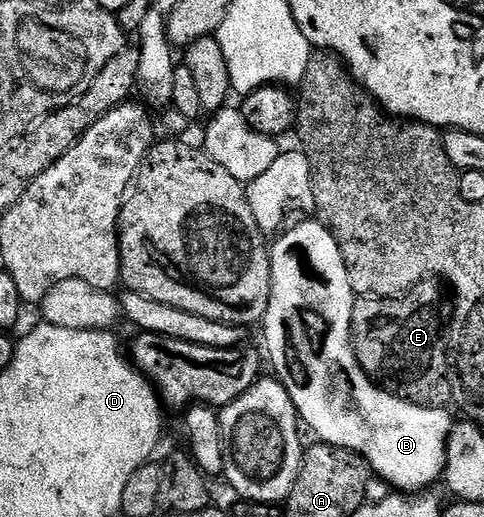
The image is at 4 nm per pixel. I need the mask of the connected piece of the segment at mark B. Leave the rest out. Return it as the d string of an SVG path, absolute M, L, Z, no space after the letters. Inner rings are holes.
M316 219L304 221L292 229L287 228L271 246L270 266L272 267L273 291L269 296L268 311L265 313L265 319L260 322L260 330L266 336L265 356L268 358L268 365L274 368L273 376L282 382L282 386L288 391L292 403L298 409L299 418L315 433L319 442L351 449L353 453L358 453L369 463L371 470L378 473L387 481L388 484L394 485L398 491L426 491L431 488L430 485L434 480L443 476L446 467L446 444L450 428L456 424L455 418L450 418L449 408L434 408L432 406L418 406L416 403L405 401L396 395L389 393L388 390L382 389L381 386L374 384L370 376L360 367L360 363L354 354L354 345L350 342L350 328L352 327L352 307L355 303L352 285L348 280L347 264L344 263L343 253L340 251L339 244L336 243L335 237L329 228Z

